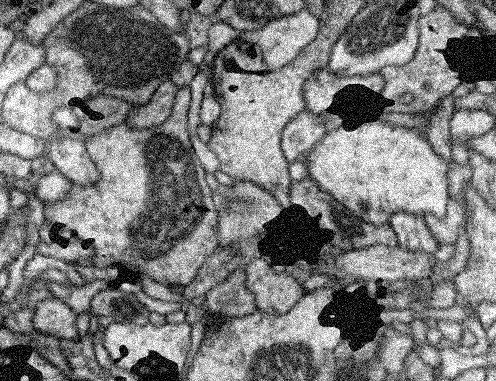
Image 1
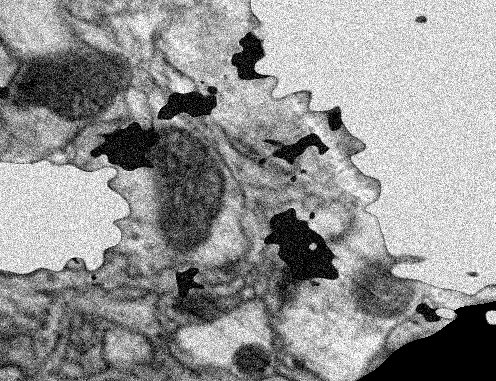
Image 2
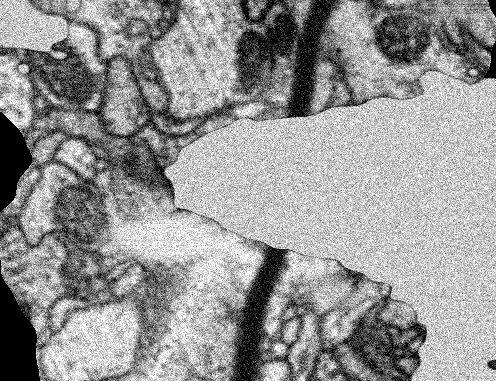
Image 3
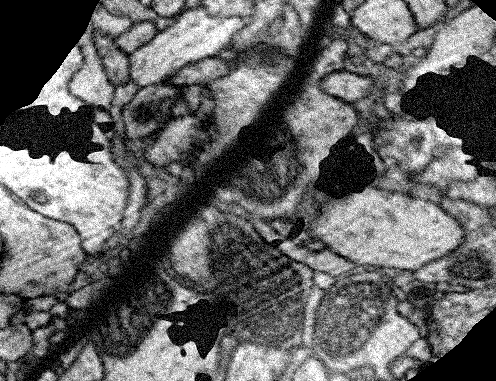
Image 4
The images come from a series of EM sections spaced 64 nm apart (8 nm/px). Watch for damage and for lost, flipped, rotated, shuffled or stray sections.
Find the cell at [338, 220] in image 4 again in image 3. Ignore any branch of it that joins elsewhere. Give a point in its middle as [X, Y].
[98, 342]

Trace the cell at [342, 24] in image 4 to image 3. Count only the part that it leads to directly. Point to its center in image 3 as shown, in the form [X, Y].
[302, 356]

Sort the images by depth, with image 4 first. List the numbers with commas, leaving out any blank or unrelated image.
4, 3, 2, 1

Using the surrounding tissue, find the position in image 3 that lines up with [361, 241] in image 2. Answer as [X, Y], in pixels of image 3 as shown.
[346, 49]

